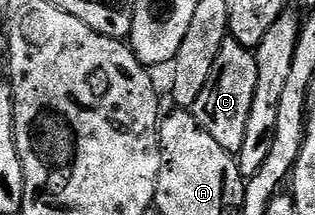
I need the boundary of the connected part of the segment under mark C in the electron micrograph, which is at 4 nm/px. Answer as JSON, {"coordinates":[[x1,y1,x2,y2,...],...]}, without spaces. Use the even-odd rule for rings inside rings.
{"coordinates":[[226,37,223,47,219,47,219,55,215,55,211,79,207,79,207,87,203,87,191,110,199,127,203,127,223,151,236,155,247,139,247,119,251,119,251,103,255,103,255,83,259,83,256,52,243,47,234,37]]}

